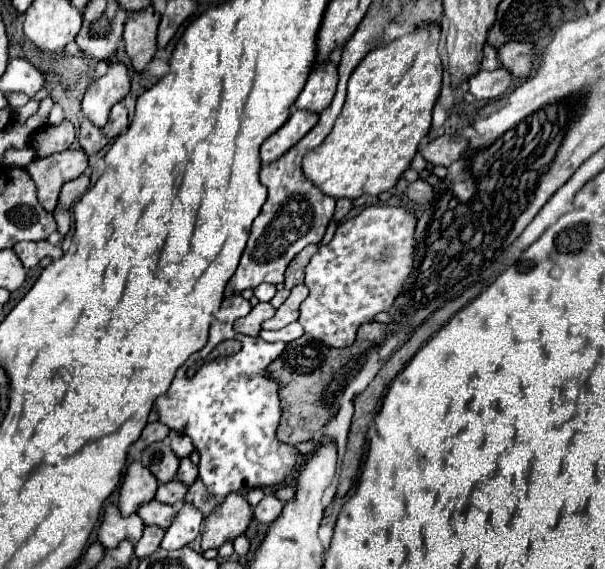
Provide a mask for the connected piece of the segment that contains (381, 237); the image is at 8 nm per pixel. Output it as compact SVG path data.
M368 206L358 216L340 222L334 238L320 246L306 266L304 284L310 294L298 318L304 332L332 348L344 348L352 346L360 324L374 322L380 312L390 312L412 270L414 230L416 216L400 206Z

